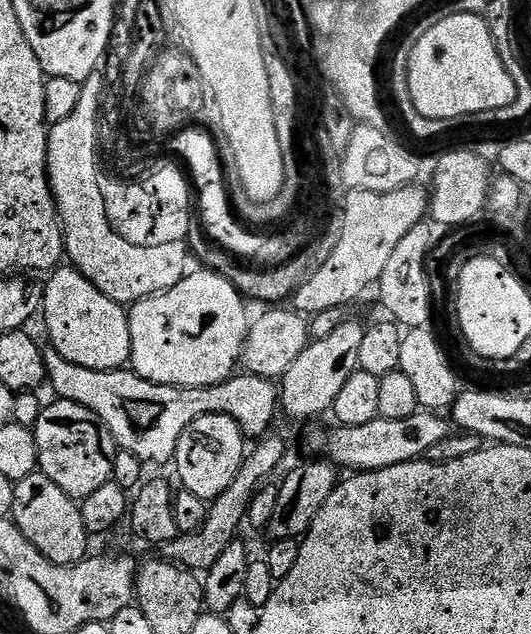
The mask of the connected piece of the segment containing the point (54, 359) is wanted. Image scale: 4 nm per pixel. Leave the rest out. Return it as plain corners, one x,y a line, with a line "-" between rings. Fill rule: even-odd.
50,345
43,347
43,360
47,366
47,380
58,398
85,405
113,433
116,448
133,453
144,465
170,464
175,457
175,446
181,441
181,433
206,415
233,417
244,436
263,437
268,434
275,411
280,410
280,388
272,380
256,375
236,373
217,385
204,387
174,387
145,381
130,369
102,371
85,369
85,365
73,365
65,361
61,353

